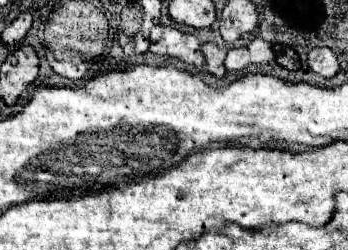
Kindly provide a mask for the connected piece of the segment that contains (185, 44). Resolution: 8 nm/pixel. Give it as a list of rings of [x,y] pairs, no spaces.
[[[157,24],[151,28],[149,40],[151,40],[149,50],[153,54],[167,54],[171,58],[179,58],[183,62],[189,62],[197,68],[201,68],[205,64],[201,44],[199,44],[197,36],[193,36],[189,32],[181,32],[175,26]]]

